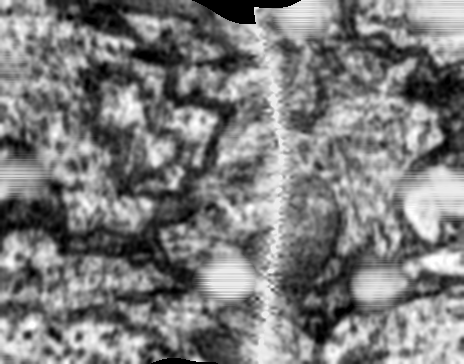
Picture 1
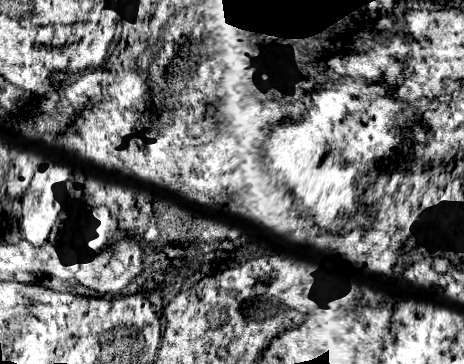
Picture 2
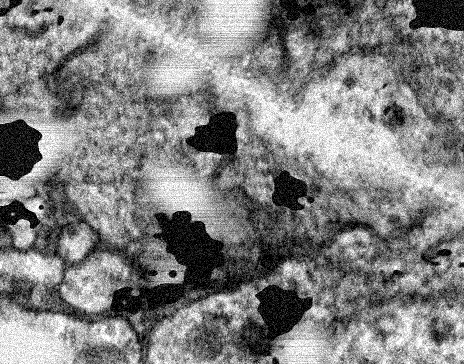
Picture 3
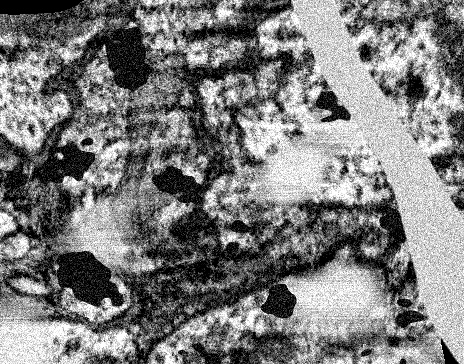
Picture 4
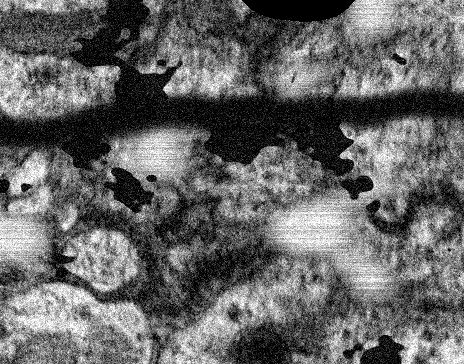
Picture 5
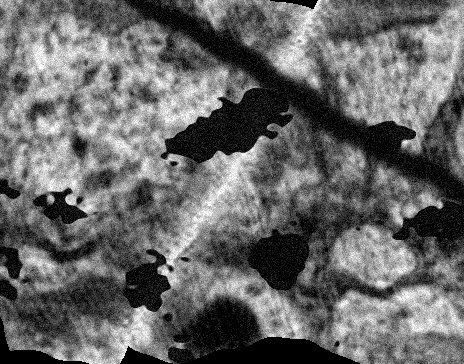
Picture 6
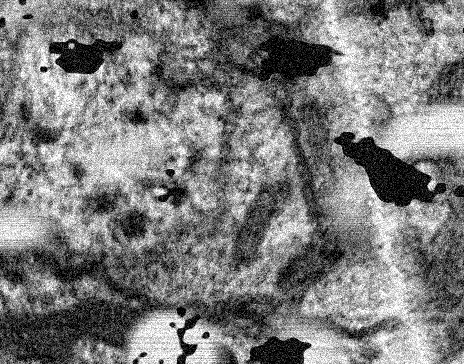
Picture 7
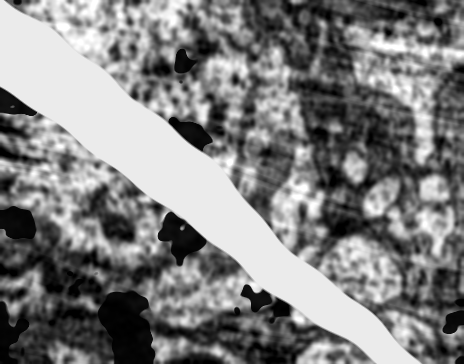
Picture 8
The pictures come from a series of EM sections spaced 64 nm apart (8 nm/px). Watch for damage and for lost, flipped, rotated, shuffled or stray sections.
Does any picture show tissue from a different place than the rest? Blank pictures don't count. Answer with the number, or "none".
none

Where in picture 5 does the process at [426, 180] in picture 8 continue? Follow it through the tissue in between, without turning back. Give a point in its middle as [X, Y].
[35, 170]

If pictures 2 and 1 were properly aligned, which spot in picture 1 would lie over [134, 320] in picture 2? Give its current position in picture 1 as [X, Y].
[346, 347]

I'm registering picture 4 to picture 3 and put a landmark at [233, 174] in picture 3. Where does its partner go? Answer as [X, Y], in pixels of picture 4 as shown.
[231, 189]

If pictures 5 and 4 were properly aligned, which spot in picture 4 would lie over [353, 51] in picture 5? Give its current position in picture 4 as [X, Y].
[367, 5]

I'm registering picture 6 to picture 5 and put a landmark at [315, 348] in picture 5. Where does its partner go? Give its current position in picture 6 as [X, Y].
[167, 330]

